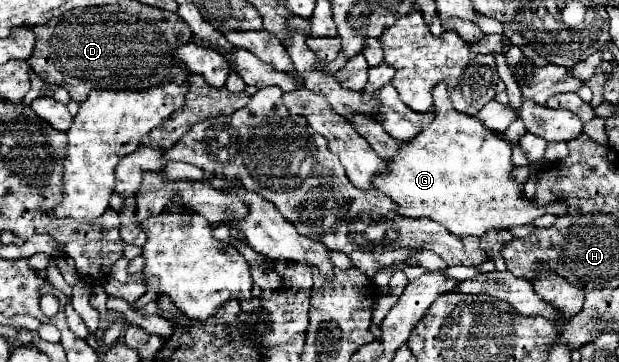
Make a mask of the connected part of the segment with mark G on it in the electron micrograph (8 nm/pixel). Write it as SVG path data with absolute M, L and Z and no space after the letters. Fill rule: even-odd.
M438 83L432 93L434 121L388 161L388 175L374 179L374 185L400 205L400 213L414 219L434 219L460 237L484 237L490 229L526 225L544 213L568 213L566 201L538 205L520 191L522 185L512 177L516 169L512 163L512 141L490 131L478 117L456 111L444 83Z

